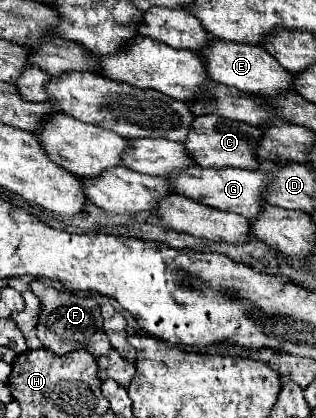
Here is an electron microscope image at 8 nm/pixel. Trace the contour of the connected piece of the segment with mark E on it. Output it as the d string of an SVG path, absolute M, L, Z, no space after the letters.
M210 39L210 43L202 51L198 51L198 55L204 59L206 75L216 83L236 87L240 91L254 93L254 95L276 95L278 91L292 89L292 75L288 75L288 71L280 67L276 59L258 45Z

